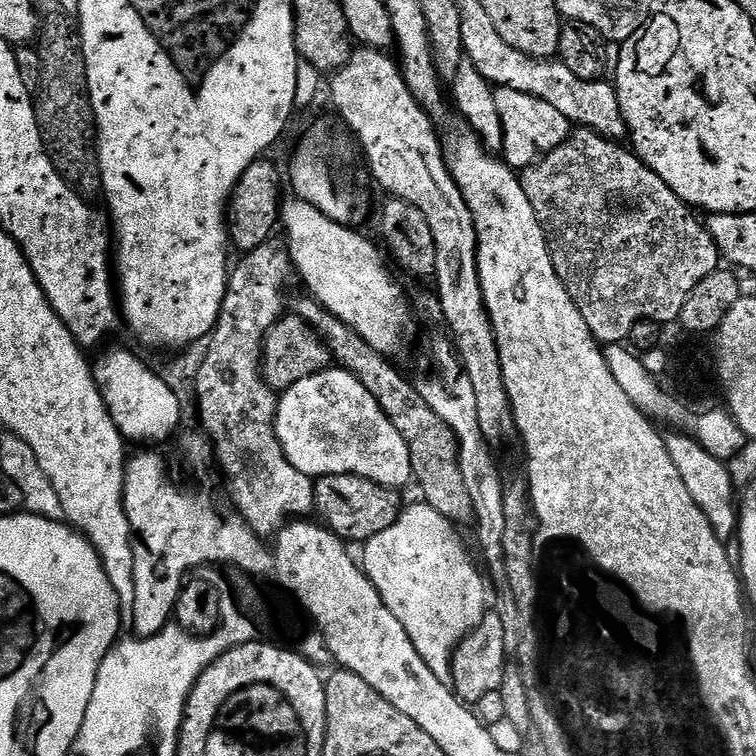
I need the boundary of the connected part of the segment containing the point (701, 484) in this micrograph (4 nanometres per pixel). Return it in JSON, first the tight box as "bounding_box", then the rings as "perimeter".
{"bounding_box":[664,432,738,542],"perimeter":[[[680,432],[667,433],[664,436],[666,450],[670,450],[670,459],[682,477],[682,489],[688,492],[687,499],[694,505],[695,511],[708,523],[715,539],[725,542],[735,541],[738,536],[738,488],[732,483],[727,463],[704,449],[693,435],[683,436]]]}

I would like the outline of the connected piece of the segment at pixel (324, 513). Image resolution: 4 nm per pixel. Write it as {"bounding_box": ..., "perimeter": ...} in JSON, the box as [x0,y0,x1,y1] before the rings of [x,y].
{"bounding_box":[314,476,402,542],"perimeter":[[[321,476],[314,484],[315,511],[327,528],[345,542],[363,542],[382,534],[398,522],[402,511],[401,493],[361,476]]]}

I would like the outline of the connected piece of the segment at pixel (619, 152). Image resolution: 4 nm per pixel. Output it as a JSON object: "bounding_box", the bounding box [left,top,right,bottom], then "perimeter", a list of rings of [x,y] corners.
{"bounding_box":[520,127,722,346],"perimeter":[[[577,127],[554,151],[523,169],[520,176],[522,190],[526,190],[526,198],[530,198],[530,206],[534,206],[534,214],[548,239],[554,270],[574,306],[586,318],[592,336],[604,346],[627,341],[632,324],[639,320],[654,320],[661,326],[671,320],[679,321],[682,306],[686,306],[694,286],[722,264],[707,227],[692,217],[695,215],[688,205],[640,161],[635,151],[624,146],[588,128]]]}

